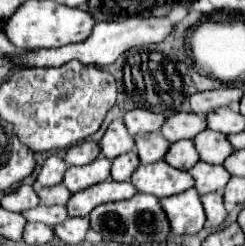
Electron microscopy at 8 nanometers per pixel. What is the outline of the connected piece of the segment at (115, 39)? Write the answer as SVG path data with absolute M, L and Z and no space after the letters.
M128 17L124 21L106 21L106 23L96 23L92 35L84 43L76 45L64 45L60 49L40 49L40 51L30 51L24 57L20 57L20 67L60 67L72 59L84 63L84 65L98 65L106 67L114 63L124 51L132 47L142 47L150 43L162 43L174 29L174 23L168 17Z

